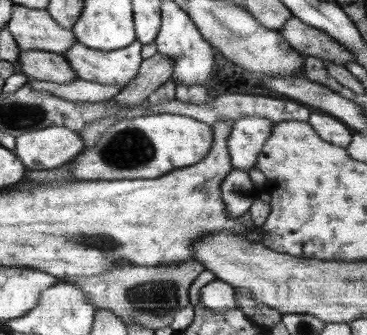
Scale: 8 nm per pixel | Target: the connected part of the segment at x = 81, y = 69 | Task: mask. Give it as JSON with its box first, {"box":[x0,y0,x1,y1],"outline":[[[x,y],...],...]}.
{"box":[64,40,143,89],"outline":[[[76,40],[64,53],[72,71],[86,81],[115,85],[124,89],[143,63],[138,40],[124,49],[100,51]]]}

